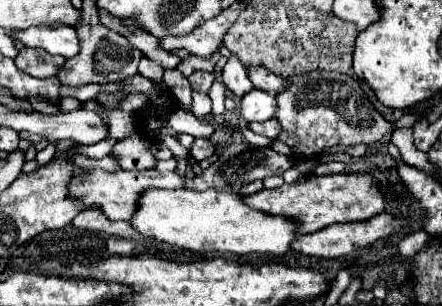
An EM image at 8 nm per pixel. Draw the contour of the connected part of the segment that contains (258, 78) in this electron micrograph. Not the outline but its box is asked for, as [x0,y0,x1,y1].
[249,69,287,93]

